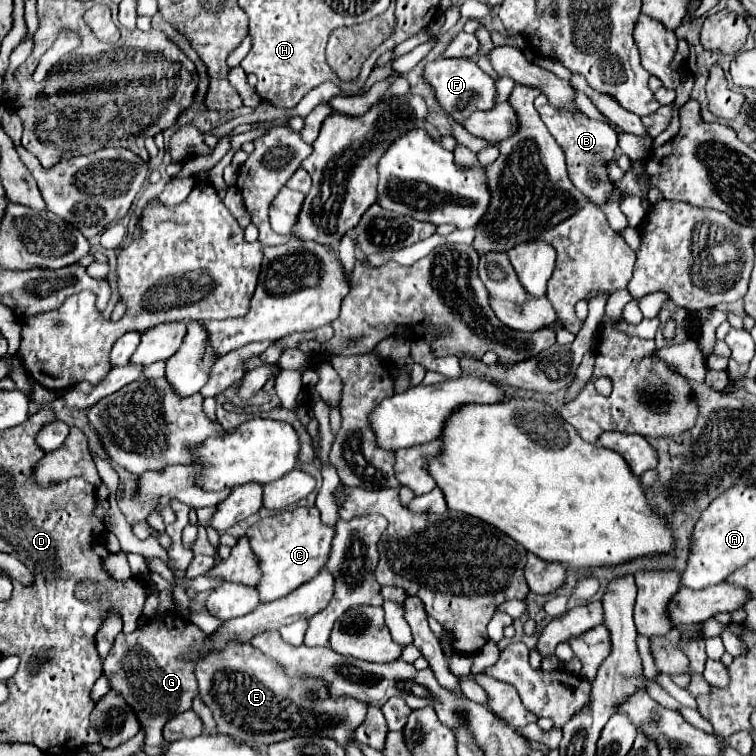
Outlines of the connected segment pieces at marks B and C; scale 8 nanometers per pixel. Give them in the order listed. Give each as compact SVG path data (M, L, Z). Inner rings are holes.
M541 96L535 100L535 110L539 112L541 120L557 140L557 144L563 148L567 158L567 170L571 182L597 206L605 202L605 196L611 192L613 184L607 178L607 162L615 158L617 148L617 132L599 120L591 120L585 114L571 114L567 110L555 110L547 104L547 98Z
M301 506L291 512L265 516L253 522L247 530L247 536L251 542L253 554L259 560L261 572L265 562L265 574L257 584L261 602L283 598L303 582L309 582L327 564L333 534L335 534L335 526L323 524L321 512L317 506ZM263 578L265 578L265 596L263 596Z

